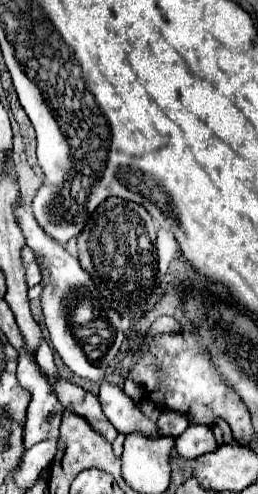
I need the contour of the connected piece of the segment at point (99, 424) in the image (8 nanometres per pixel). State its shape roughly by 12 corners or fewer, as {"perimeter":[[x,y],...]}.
{"perimeter":[[59,379],[55,395],[109,443],[117,429],[93,393]]}

